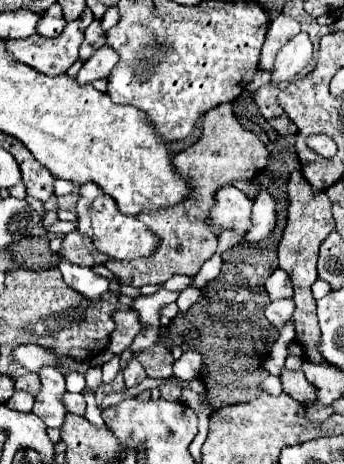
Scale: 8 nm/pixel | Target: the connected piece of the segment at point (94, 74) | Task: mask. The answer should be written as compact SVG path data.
M102 46L98 52L94 52L94 56L80 68L78 76L76 76L76 82L78 84L88 84L88 82L94 82L98 78L108 78L114 64L118 62L118 54L108 48L108 46Z

